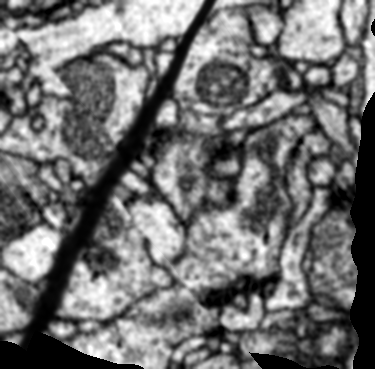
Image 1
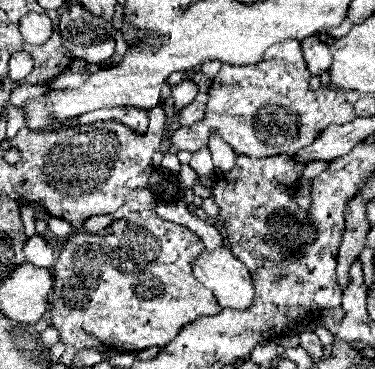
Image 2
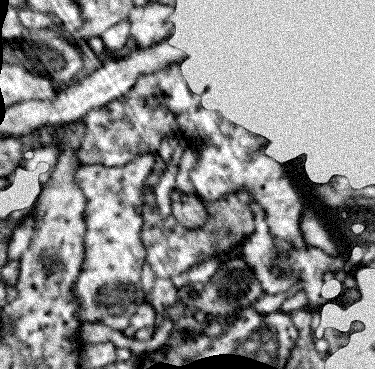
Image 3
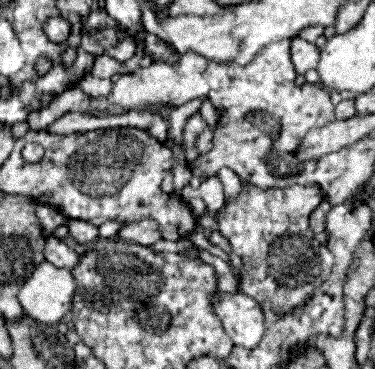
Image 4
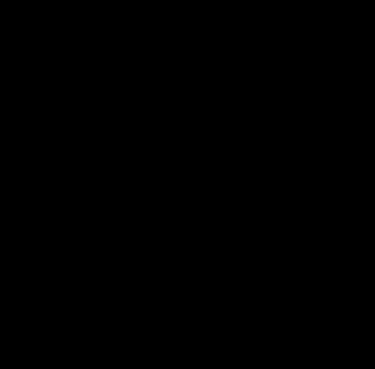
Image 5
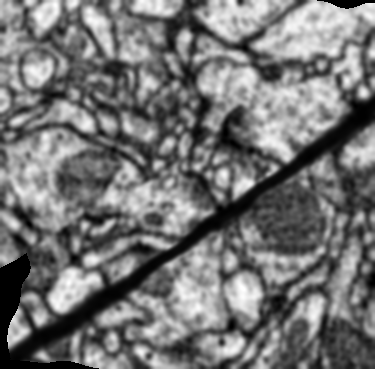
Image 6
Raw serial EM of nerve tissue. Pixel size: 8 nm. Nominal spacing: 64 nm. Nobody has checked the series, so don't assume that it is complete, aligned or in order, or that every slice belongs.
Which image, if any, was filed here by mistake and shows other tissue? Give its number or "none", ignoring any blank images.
3

